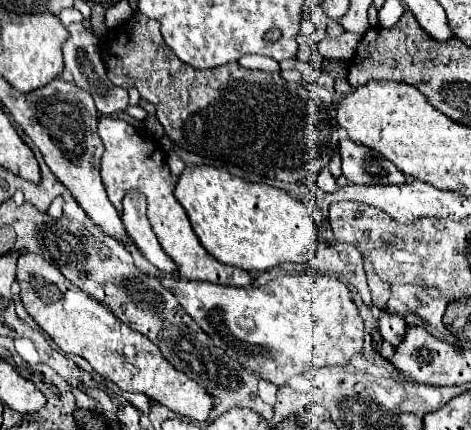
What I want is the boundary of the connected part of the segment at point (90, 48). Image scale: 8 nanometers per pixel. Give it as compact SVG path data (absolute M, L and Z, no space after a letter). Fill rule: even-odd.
M70 24L66 30L68 30L68 40L64 42L62 52L64 52L64 66L72 74L72 80L80 88L84 88L86 92L92 94L94 104L100 114L116 114L116 112L126 110L128 92L120 86L114 86L110 82L110 78L106 76L106 68L104 68L102 58L98 54L98 38L90 30L86 30L82 24Z

